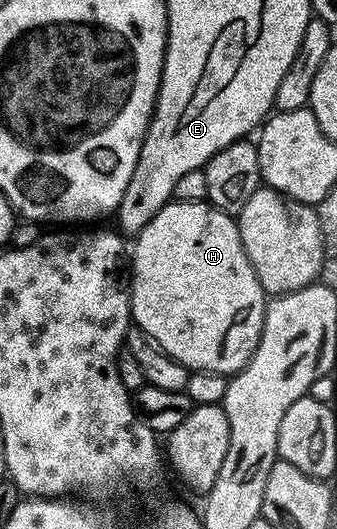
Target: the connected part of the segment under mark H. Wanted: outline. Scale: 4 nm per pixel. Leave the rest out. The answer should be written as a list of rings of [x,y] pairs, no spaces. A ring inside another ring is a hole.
[[[171,200],[142,228],[140,234],[136,235],[135,242],[137,242],[137,247],[133,250],[131,318],[136,326],[143,328],[143,332],[147,332],[147,336],[155,339],[159,344],[159,348],[163,348],[163,352],[167,352],[167,356],[179,360],[179,364],[183,364],[191,372],[206,370],[207,372],[232,376],[237,371],[244,370],[261,339],[261,329],[265,323],[267,295],[255,276],[255,268],[251,268],[251,264],[247,260],[247,252],[241,243],[236,221],[230,215],[224,214],[221,210],[216,210],[214,206],[210,206],[208,201],[175,202]]]

